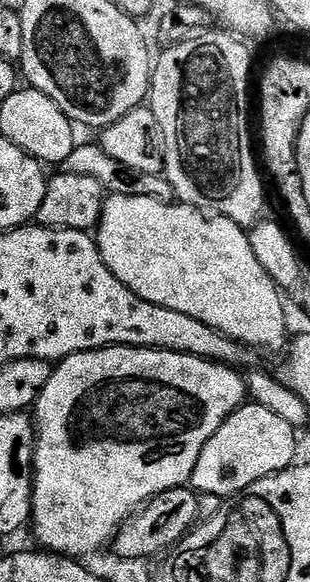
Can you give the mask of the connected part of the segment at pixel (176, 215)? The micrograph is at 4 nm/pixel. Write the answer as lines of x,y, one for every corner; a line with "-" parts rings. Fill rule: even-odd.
110,195
102,207
102,220
96,228
96,242
104,257
104,265
108,265
116,278
144,301
184,313
188,317
196,317
196,321
204,321
204,325
251,349
259,347
262,351
281,352
287,346
283,292
274,284
264,265
256,261
249,234
238,223
211,217
187,203
165,203
152,197

